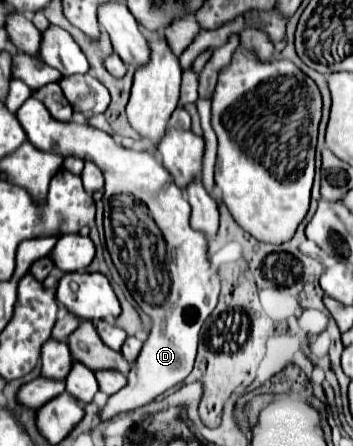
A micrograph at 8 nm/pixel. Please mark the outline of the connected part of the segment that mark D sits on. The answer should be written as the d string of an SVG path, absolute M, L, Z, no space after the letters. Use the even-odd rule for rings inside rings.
M31 96L25 100L25 104L17 110L17 120L21 122L27 140L33 142L39 150L53 150L61 156L79 156L83 160L93 160L101 172L103 172L105 184L103 199L112 199L117 194L133 194L133 196L119 196L119 202L129 204L123 208L129 208L129 246L141 246L141 254L127 252L127 242L113 242L115 238L113 228L107 226L107 248L113 258L115 268L119 270L125 286L133 294L135 302L141 306L143 312L147 312L153 320L153 328L149 338L143 344L143 350L133 364L133 370L127 376L127 386L121 388L117 394L113 394L107 404L99 410L101 420L111 420L117 414L131 412L139 406L145 406L153 402L159 394L167 392L175 384L183 382L187 374L193 368L197 344L199 344L199 330L207 316L213 312L219 300L221 292L221 278L219 272L211 266L209 260L209 244L203 232L193 230L189 224L191 218L191 206L185 198L185 192L173 182L171 174L165 170L165 166L147 152L135 152L127 150L121 144L117 144L109 134L89 126L89 124L75 124L75 122L55 122L45 108L41 100ZM139 200L147 204L149 214L161 226L161 232L165 234L165 254L161 258L151 256L151 244L145 240L145 232L141 228L139 220ZM169 256L173 260L173 274L169 274Z

